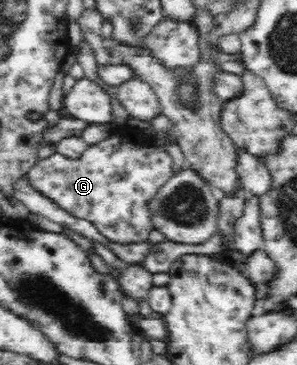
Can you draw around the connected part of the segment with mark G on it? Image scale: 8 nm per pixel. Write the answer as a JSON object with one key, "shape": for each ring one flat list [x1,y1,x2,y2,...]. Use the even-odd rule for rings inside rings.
{"shape":[[117,131,100,143,88,145,77,158,69,158,57,151,50,157,41,157,29,169,25,169,20,181,26,181,43,198,53,201,73,217,93,223,97,231,109,241,127,245,145,241,153,231,150,207,161,189,173,177,172,166,171,154,157,141,149,138,144,145,138,145,125,131]]}

